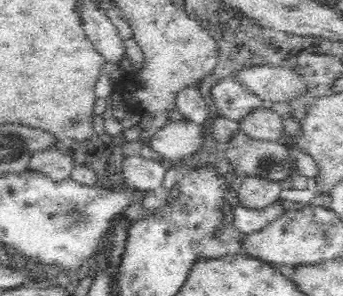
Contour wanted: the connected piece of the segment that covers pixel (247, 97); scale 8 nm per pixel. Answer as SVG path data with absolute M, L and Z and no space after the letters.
M230 78L220 79L211 88L211 97L216 104L220 117L241 121L254 114L258 108L271 108L271 102L262 100L257 94L249 91L244 82Z

